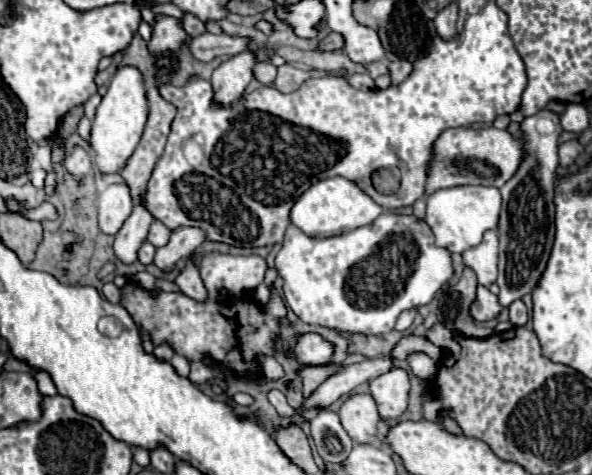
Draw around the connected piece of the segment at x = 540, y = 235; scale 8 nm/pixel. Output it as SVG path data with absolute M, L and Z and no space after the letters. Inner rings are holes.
M541 109L539 113L525 117L521 123L521 129L525 131L525 161L521 163L519 171L513 179L509 179L501 187L503 207L499 215L499 301L503 307L509 307L515 299L521 299L527 293L533 293L533 289L539 285L539 279L547 267L553 237L555 237L555 207L553 207L553 179L555 169L559 163L557 157L557 137L561 135L559 115ZM539 123L547 123L549 129L539 129Z

